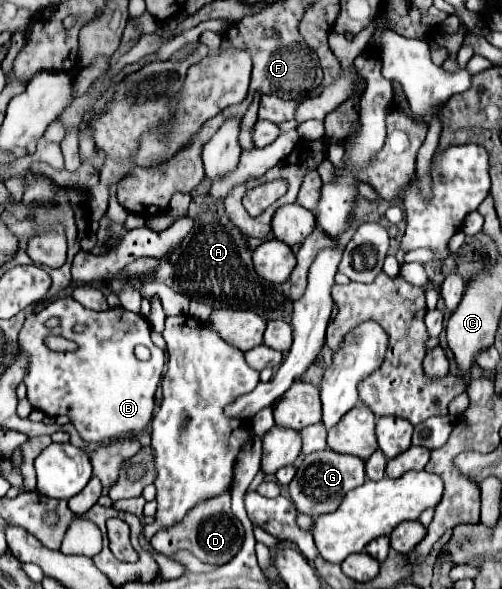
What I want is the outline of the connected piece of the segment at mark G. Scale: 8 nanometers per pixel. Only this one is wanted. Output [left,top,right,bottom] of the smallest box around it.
[290,448,366,518]

